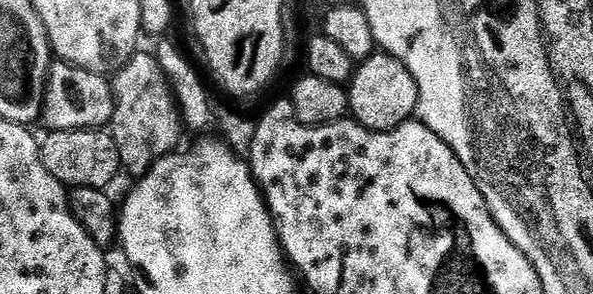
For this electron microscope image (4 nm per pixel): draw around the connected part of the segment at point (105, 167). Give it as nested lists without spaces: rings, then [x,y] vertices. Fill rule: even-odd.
[[[51,130],[41,139],[44,168],[67,188],[96,188],[106,190],[123,169],[120,152],[113,133],[97,130]]]

